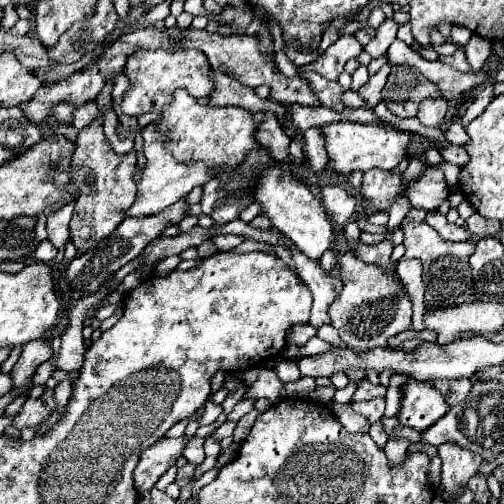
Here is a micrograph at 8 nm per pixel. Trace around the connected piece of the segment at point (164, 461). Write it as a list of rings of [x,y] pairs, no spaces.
[[[181,436],[181,438],[161,438],[157,444],[149,446],[143,452],[143,458],[139,460],[135,468],[135,488],[139,494],[149,492],[157,480],[175,466],[177,458],[183,456],[183,450],[191,438]]]

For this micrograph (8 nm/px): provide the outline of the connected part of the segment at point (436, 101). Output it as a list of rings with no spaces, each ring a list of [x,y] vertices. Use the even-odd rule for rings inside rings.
[[[441,94],[421,100],[417,118],[423,126],[443,126],[445,116],[447,116],[447,100]]]

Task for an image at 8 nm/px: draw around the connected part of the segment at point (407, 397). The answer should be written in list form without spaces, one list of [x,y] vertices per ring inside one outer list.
[[[413,378],[407,380],[401,392],[401,414],[399,420],[405,426],[415,428],[417,432],[425,432],[439,418],[443,418],[451,406],[445,398],[433,388],[431,382],[417,382]]]

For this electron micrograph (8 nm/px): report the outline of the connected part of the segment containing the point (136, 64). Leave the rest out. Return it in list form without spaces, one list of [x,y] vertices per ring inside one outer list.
[[[143,50],[143,52],[135,52],[133,56],[129,56],[129,60],[125,64],[125,74],[127,74],[131,86],[123,96],[121,110],[127,116],[141,116],[145,112],[161,112],[171,102],[171,94],[175,88],[185,88],[195,98],[209,96],[215,90],[215,84],[213,84],[209,72],[211,72],[211,66],[207,64],[207,56],[203,56],[203,52],[199,52],[199,50],[175,50],[175,52],[173,50]]]

